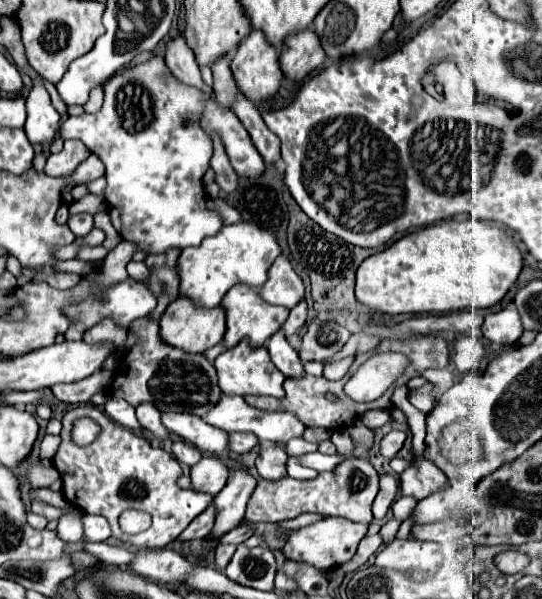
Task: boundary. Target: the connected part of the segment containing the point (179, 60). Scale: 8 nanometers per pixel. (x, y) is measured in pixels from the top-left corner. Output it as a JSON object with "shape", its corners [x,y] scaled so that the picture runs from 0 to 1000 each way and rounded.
{"shape":[[[323,62],[308,72],[304,105],[330,135],[338,135],[345,142],[356,142],[356,145],[367,145],[367,149],[375,149],[378,155],[386,155],[393,162],[393,149],[382,145],[371,135],[371,119],[367,119],[367,109],[360,105],[360,92],[352,88],[352,82],[338,68],[338,62]]]}

